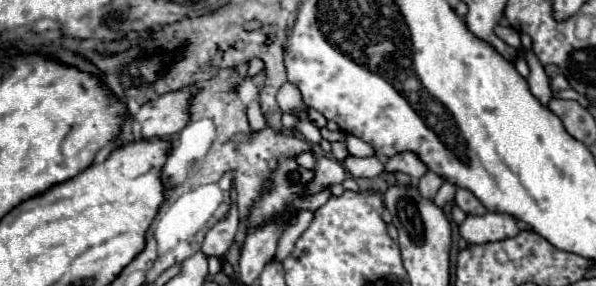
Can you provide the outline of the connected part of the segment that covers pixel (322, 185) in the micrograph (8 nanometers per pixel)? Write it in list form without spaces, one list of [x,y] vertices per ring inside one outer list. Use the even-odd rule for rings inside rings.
[[[321,157],[317,161],[317,169],[313,179],[303,187],[305,195],[317,195],[323,189],[327,189],[331,183],[343,183],[347,179],[347,171],[345,167],[341,167],[341,163],[337,163],[331,157]]]

